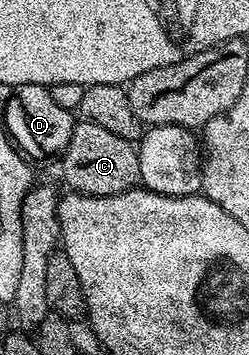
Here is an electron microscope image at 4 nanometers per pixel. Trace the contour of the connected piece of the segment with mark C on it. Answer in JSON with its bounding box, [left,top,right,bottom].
[60,120,140,197]

